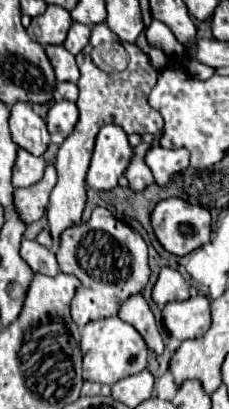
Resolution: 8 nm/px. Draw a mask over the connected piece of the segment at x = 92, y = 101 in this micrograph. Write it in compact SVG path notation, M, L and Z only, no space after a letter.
M124 43L128 55L130 55L130 65L120 71L120 73L104 73L100 71L90 55L86 51L76 55L76 63L80 69L80 79L78 79L78 123L74 127L74 131L64 139L64 143L60 145L58 153L56 153L56 171L58 171L58 183L52 189L50 195L50 205L48 205L48 225L50 225L50 233L54 237L54 241L60 239L60 233L64 229L68 229L68 225L78 225L82 211L84 211L84 203L86 203L86 185L84 185L84 177L88 171L88 163L92 157L92 149L94 149L94 139L100 127L114 123L120 125L124 129L126 135L138 133L138 135L146 135L147 133L156 135L163 130L164 120L160 117L160 113L156 109L152 109L148 105L148 89L144 83L138 83L132 79L132 69L154 69L148 55L144 55L136 45Z

